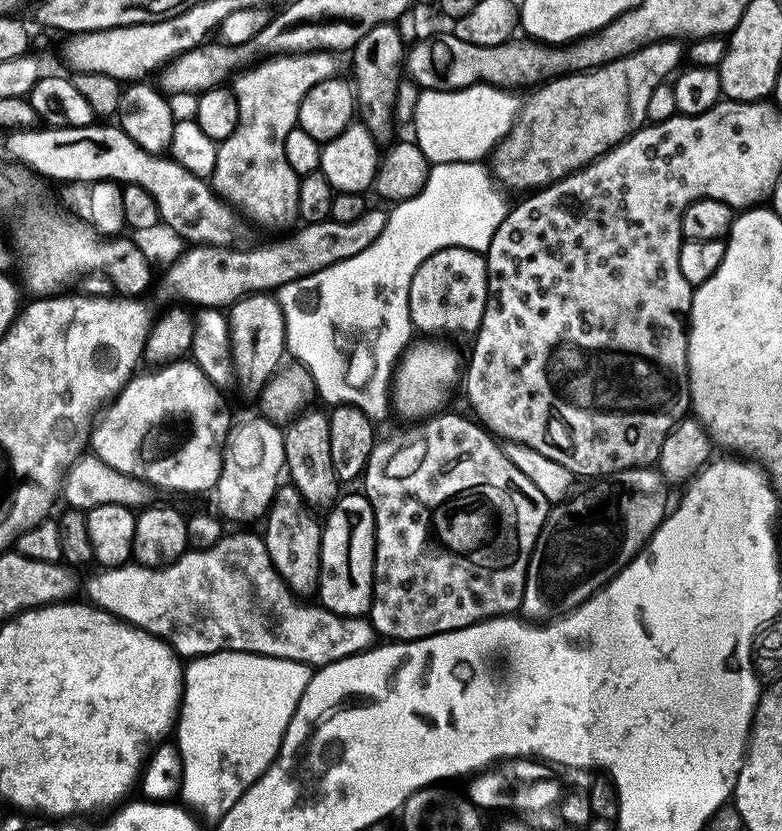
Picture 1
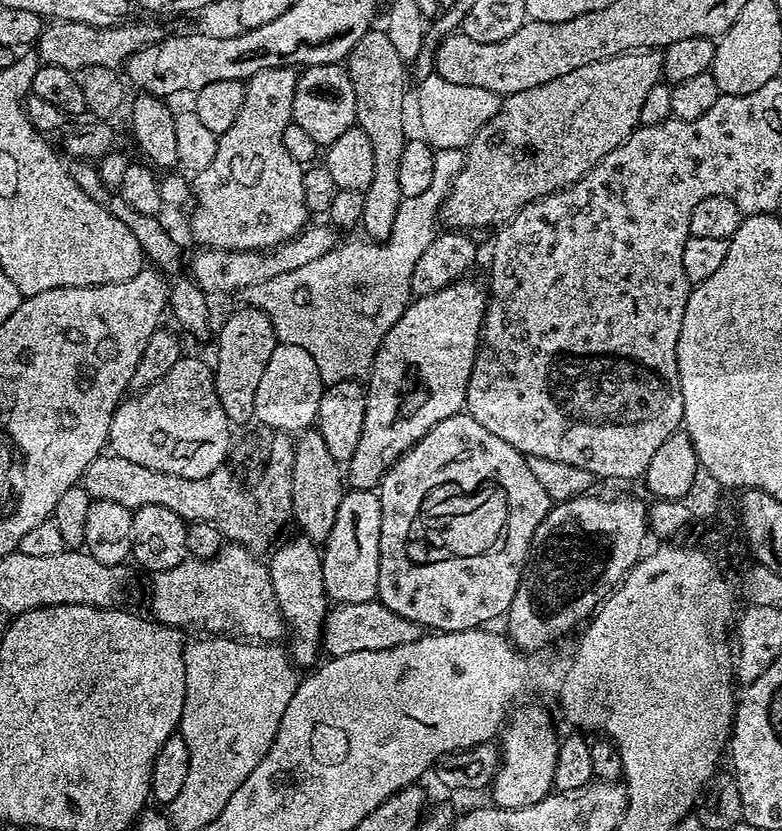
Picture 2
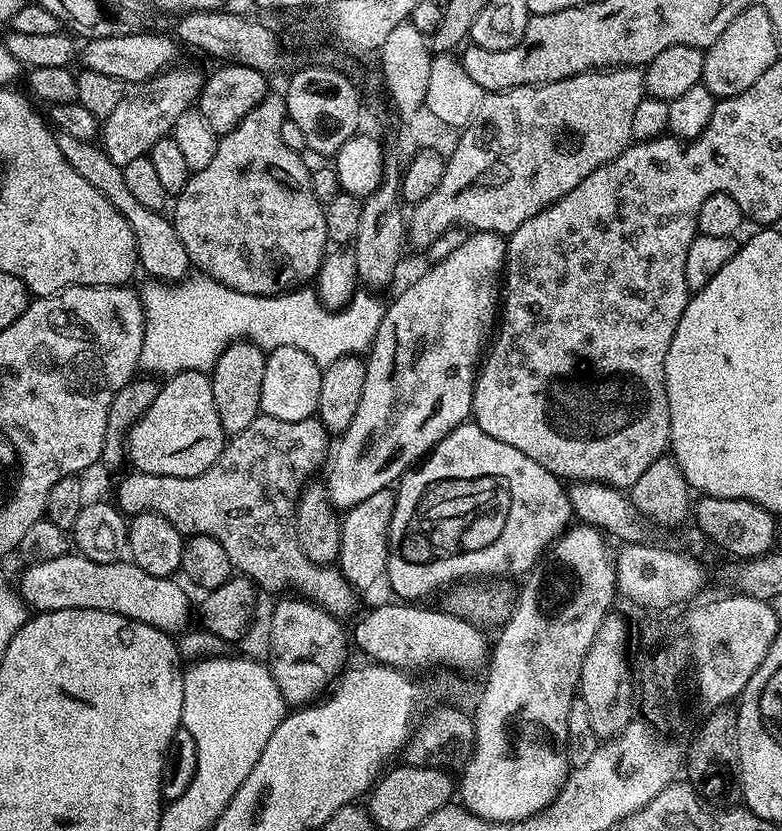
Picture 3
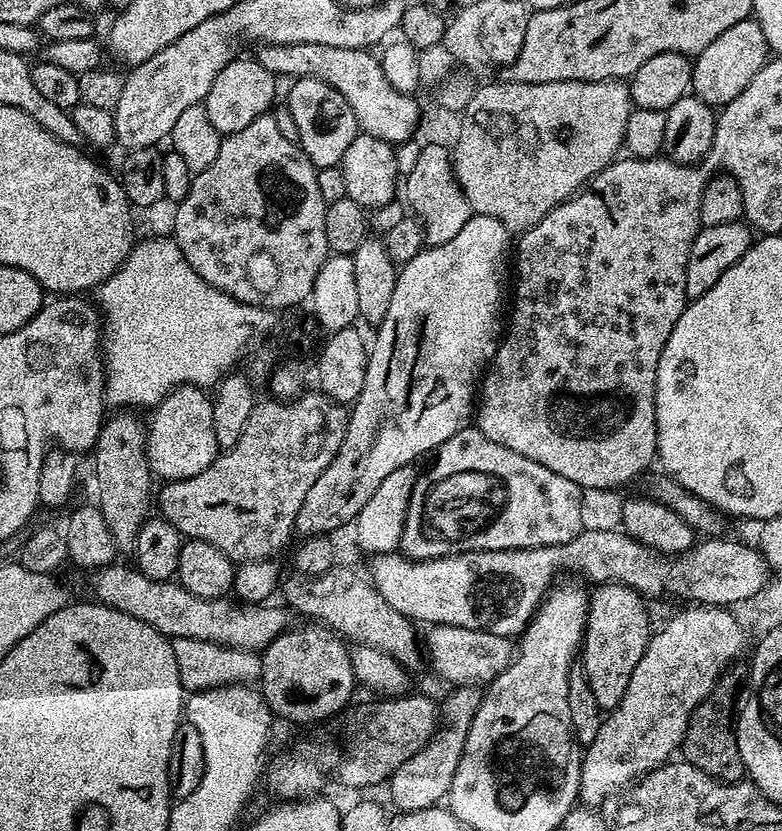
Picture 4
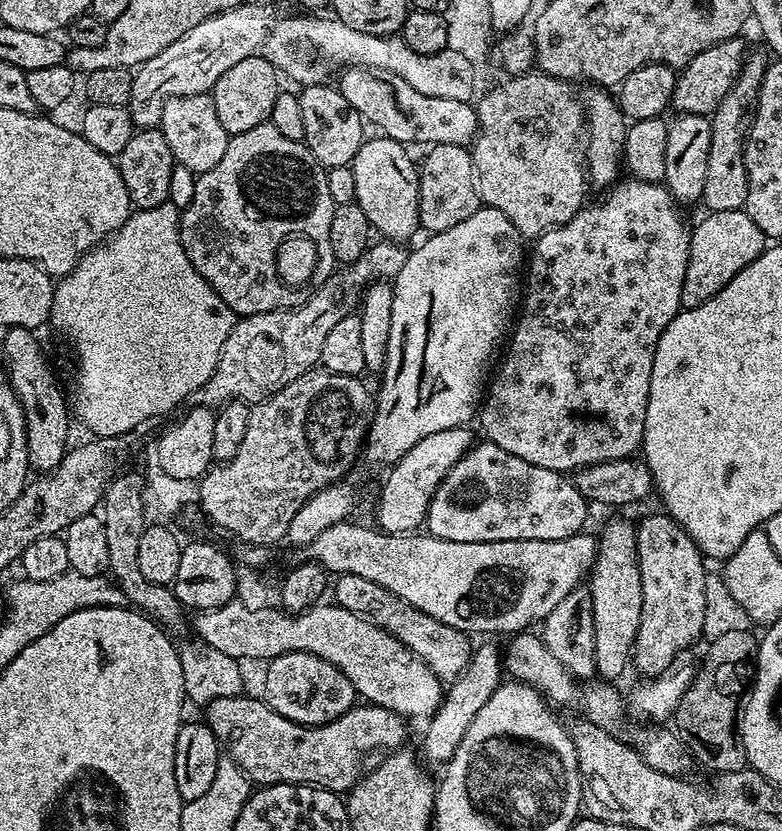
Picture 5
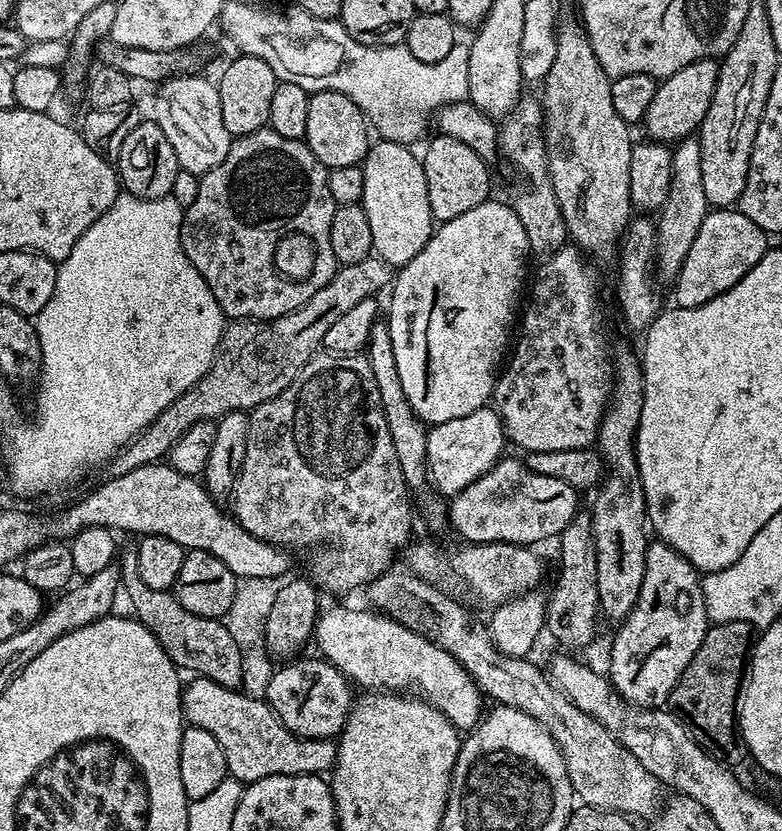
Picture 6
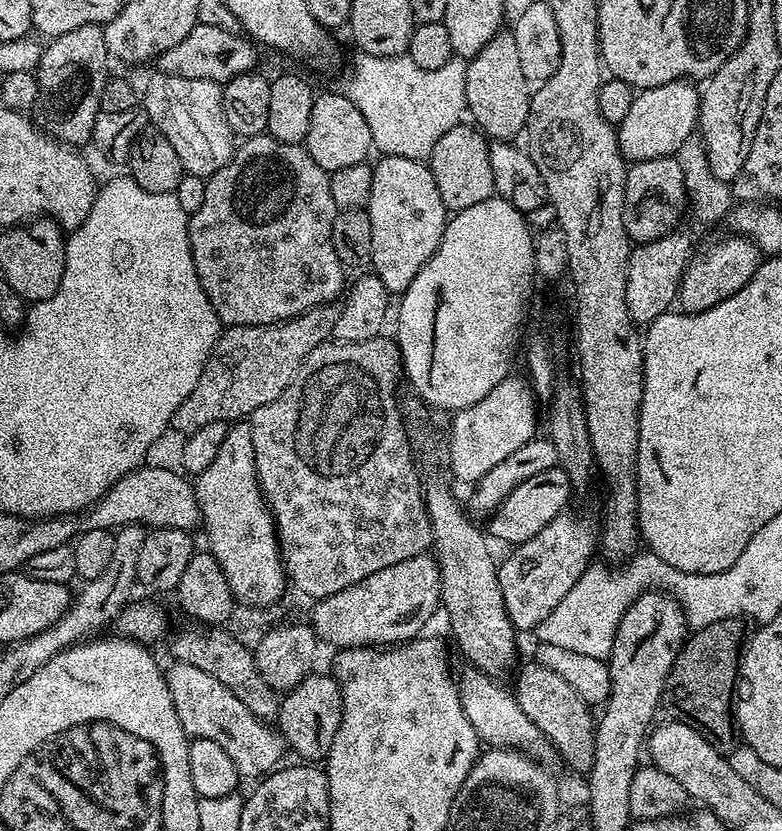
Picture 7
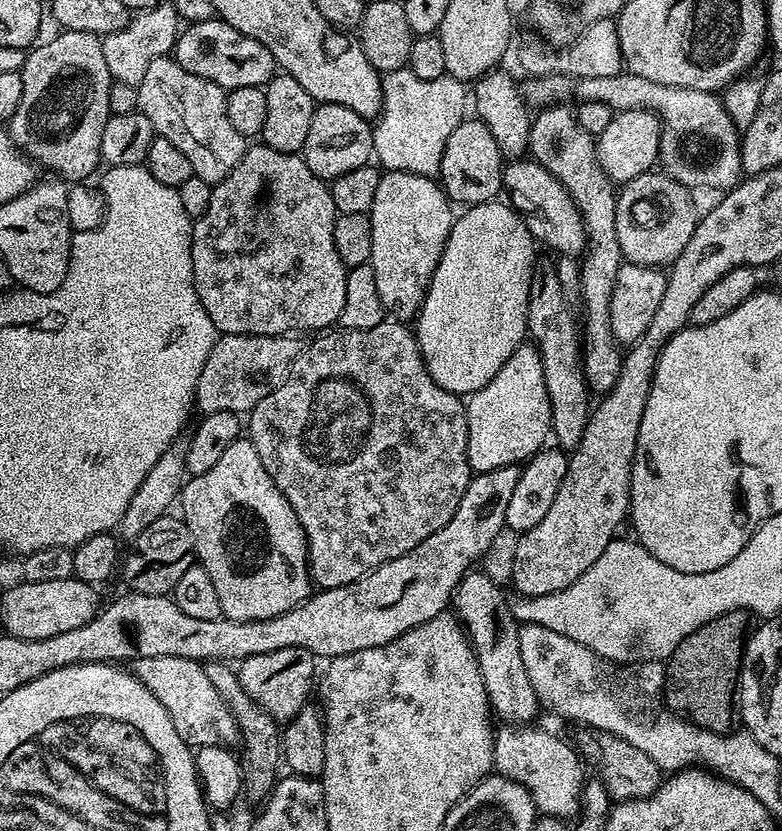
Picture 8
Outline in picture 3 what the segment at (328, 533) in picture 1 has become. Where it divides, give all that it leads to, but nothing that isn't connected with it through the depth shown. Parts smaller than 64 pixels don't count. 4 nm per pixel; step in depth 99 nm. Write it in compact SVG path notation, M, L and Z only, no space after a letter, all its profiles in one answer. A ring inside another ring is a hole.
M392 488L378 490L378 494L370 494L358 506L347 509L343 513L340 529L342 530L342 546L338 572L347 583L356 590L368 588L376 579L385 575L388 566L388 531L390 518L394 514L396 494Z

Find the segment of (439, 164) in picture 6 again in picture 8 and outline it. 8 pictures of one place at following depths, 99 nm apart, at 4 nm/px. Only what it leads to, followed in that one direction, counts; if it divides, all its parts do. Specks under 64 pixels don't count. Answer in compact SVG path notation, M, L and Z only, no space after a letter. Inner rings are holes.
M465 118L454 130L454 134L446 138L446 150L442 150L438 183L453 205L486 204L501 195L505 163L506 157L498 150L494 134L486 130L480 119Z

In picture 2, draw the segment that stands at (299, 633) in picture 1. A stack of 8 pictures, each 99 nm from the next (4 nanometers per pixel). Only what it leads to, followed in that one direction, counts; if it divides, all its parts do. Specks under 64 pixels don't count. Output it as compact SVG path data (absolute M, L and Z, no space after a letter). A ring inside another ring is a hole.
M228 542L212 560L189 558L174 570L155 573L151 580L151 615L161 624L181 630L197 628L200 634L231 634L252 642L281 639L282 621L268 565L249 548ZM379 599L370 602L350 602L329 607L328 617L322 629L322 648L329 657L342 654L358 654L358 650L390 650L394 646L406 646L419 640L422 629L419 624L410 622L394 614Z

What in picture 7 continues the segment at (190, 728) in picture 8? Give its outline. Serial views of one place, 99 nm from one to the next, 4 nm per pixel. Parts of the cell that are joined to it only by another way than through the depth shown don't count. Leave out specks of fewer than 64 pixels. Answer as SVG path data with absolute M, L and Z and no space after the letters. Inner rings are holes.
M179 662L169 665L166 668L166 679L170 698L186 735L192 740L210 738L210 742L222 746L222 750L230 754L230 762L234 762L242 778L263 778L283 761L280 759L286 753L284 737L271 723L250 714L250 710L246 710L246 706L242 706L242 702L238 702L238 698L234 698L234 694L230 694L226 686L222 686L222 682L210 678L210 674L198 670L198 666Z

